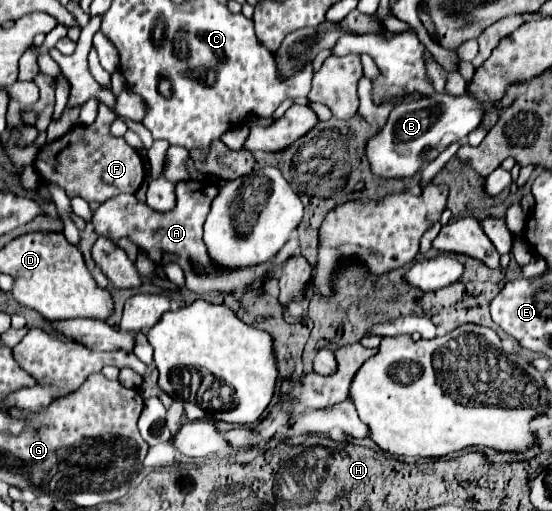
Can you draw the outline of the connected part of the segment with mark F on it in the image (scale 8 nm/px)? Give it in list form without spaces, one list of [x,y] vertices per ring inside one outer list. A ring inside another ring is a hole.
[[[98,102],[98,116],[92,124],[76,124],[62,138],[46,144],[34,162],[36,172],[48,184],[56,184],[70,198],[78,196],[86,202],[106,202],[118,194],[134,194],[146,178],[144,160],[138,156],[138,150],[126,144],[124,138],[114,138],[110,134],[110,124],[116,120],[114,112]]]

